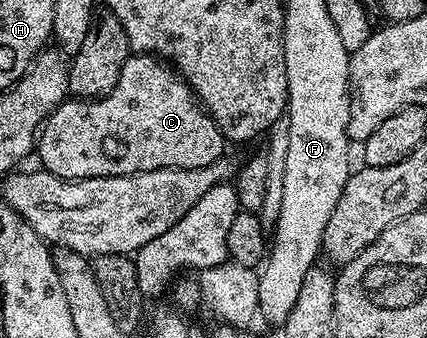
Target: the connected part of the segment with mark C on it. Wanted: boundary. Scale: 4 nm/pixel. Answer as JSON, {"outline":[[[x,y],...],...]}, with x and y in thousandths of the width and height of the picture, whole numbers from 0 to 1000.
{"outline":[[[337,154],[314,157],[288,189],[288,213],[269,249],[269,260],[248,290],[222,290],[215,296],[155,296],[131,314],[105,352],[87,402],[82,435],[84,464],[96,464],[94,488],[141,527],[248,527],[251,521],[279,521],[281,515],[323,515],[347,503],[379,503],[382,497],[410,497],[412,503],[464,503],[508,479],[529,453],[532,411],[518,396],[499,361],[499,349],[480,328],[478,314],[461,299],[433,234],[396,192],[393,183]]]}

